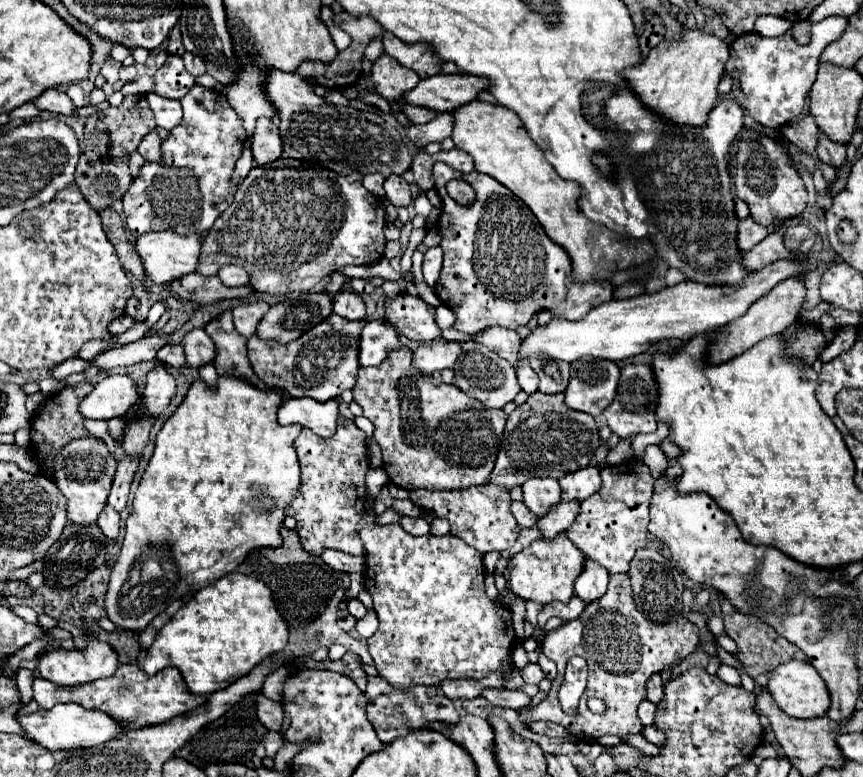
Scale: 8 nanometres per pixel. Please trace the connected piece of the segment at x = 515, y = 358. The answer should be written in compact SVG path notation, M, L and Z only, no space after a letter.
M488 328L486 332L476 334L476 342L484 344L486 348L490 348L492 352L496 352L500 358L508 360L512 366L518 366L520 358L520 344L522 338L518 336L518 332L514 330L506 330L506 328Z

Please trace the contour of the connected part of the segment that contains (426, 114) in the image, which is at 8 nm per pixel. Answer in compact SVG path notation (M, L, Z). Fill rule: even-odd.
M406 104L406 106L402 108L402 112L410 118L410 122L412 122L412 124L426 124L426 122L430 122L430 120L438 114L438 112L430 110L430 108L412 106L412 104Z

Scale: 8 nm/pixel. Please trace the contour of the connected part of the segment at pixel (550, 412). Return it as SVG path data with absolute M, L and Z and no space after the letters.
M534 392L506 420L494 472L490 474L492 480L464 490L430 492L416 488L410 490L410 500L422 510L434 512L438 518L446 518L452 526L452 534L460 536L476 550L502 552L508 550L520 534L520 528L514 524L514 516L510 512L510 490L536 476L552 476L558 480L568 472L588 466L600 444L598 426L592 416L566 408L562 394L546 396L542 392Z

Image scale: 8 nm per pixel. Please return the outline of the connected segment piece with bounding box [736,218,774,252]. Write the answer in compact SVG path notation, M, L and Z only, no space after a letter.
M744 218L738 222L738 250L748 252L752 246L756 246L760 240L764 240L774 228L764 228L756 224L752 218Z

